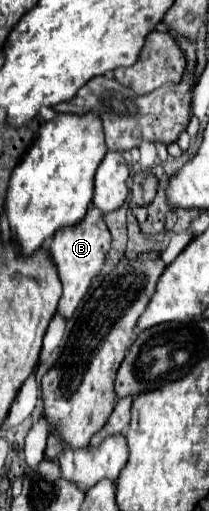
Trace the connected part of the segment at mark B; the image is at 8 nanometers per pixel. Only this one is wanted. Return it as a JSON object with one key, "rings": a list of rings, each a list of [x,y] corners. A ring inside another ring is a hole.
{"rings":[[[90,207],[86,217],[80,221],[80,225],[70,225],[68,229],[58,229],[58,233],[52,237],[50,255],[58,267],[58,275],[60,275],[62,287],[64,287],[64,293],[62,293],[60,305],[58,305],[58,313],[62,313],[66,319],[72,317],[74,309],[86,295],[86,291],[92,283],[92,277],[96,277],[100,273],[100,269],[104,265],[104,257],[110,251],[112,239],[110,239],[110,231],[102,217],[104,217],[104,213],[100,213],[100,209]]]}

